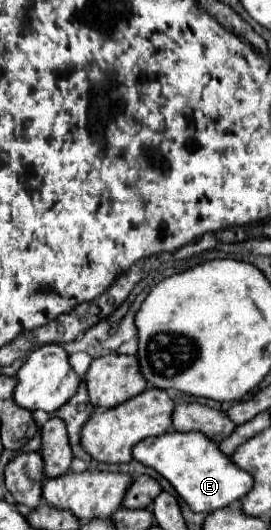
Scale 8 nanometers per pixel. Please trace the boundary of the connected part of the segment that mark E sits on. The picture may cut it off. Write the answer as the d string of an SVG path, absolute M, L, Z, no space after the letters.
M169 431L159 437L147 437L133 447L133 457L169 479L169 483L193 511L211 513L215 509L227 507L235 501L241 501L241 497L245 497L245 493L249 493L253 487L253 477L249 477L249 473L243 469L237 469L233 459L227 457L215 441L201 437L201 433Z

